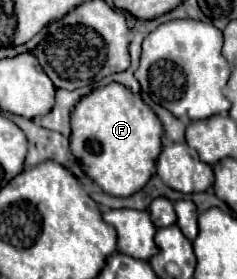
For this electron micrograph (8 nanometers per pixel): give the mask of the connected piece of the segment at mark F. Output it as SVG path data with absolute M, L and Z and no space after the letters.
M118 82L92 90L72 110L70 150L82 170L108 194L130 196L152 176L162 148L162 122L144 100Z

